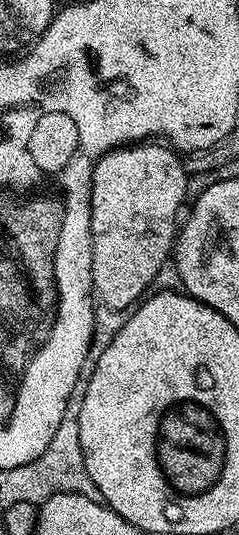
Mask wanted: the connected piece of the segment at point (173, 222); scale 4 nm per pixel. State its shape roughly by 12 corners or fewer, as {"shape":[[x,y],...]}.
{"shape":[[161,142],[112,148],[91,178],[93,290],[154,287],[190,177]]}

